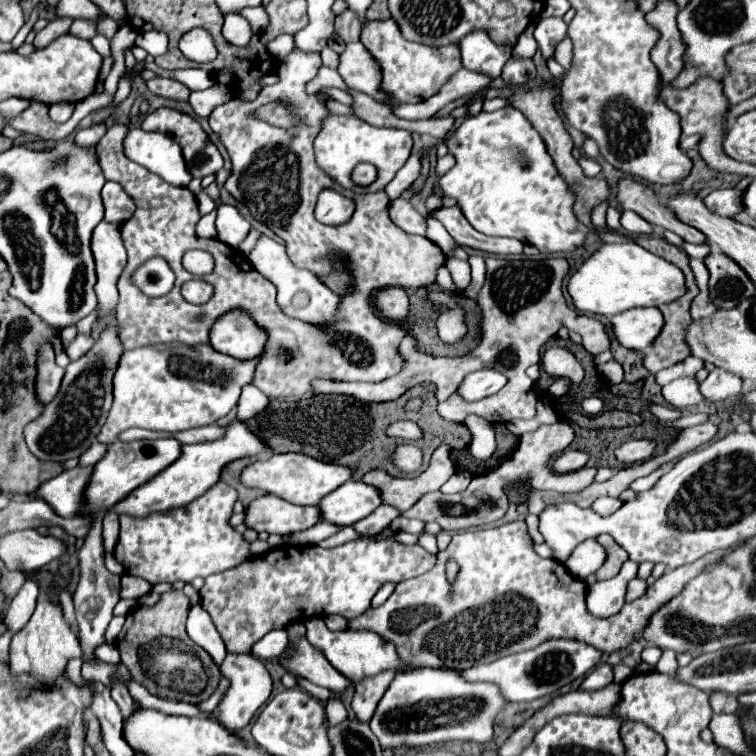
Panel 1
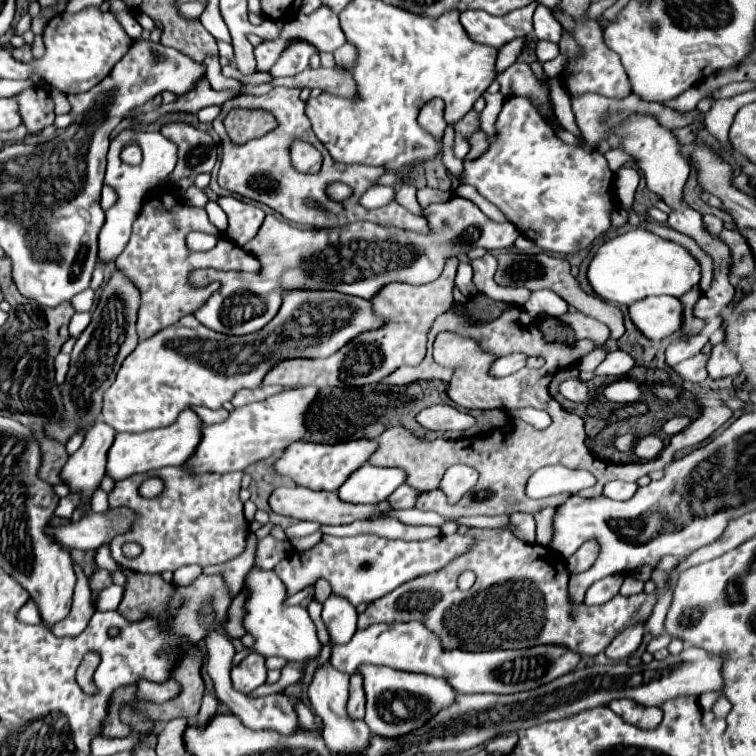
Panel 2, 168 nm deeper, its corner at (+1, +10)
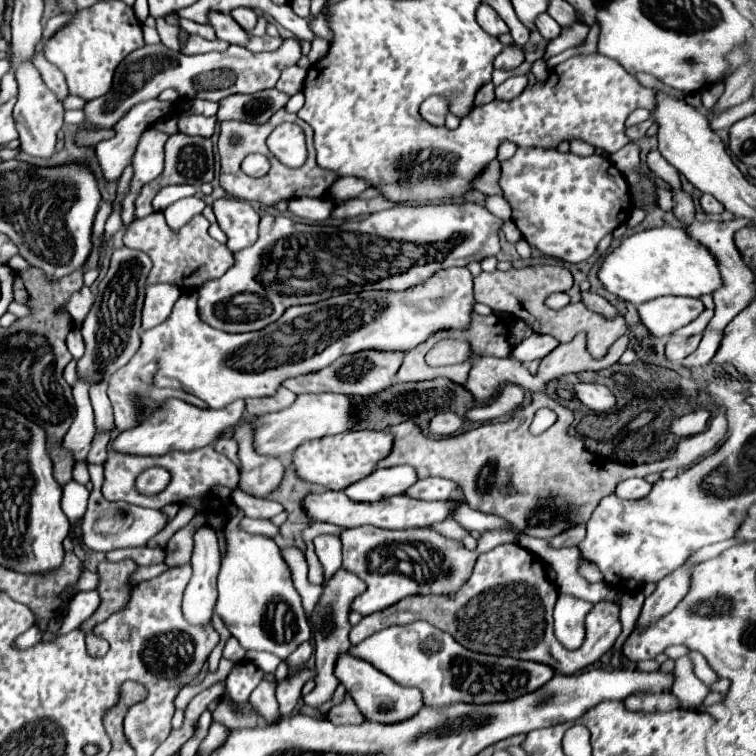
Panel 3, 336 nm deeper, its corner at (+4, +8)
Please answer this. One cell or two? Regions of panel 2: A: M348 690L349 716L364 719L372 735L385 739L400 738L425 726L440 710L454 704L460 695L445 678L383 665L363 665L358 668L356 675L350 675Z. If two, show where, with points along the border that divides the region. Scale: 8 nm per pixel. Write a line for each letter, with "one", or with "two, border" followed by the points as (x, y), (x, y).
A: two, border (357, 674), (363, 678), (365, 695), (364, 718)

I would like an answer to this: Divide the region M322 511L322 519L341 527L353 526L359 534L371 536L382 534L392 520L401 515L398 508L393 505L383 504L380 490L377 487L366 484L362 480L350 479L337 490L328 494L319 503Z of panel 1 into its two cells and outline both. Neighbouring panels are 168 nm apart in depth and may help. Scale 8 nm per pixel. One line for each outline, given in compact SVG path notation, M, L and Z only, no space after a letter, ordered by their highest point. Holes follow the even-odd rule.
M350 479L319 503L322 519L341 527L353 526L383 504L380 490L362 480Z
M382 504L378 506L372 514L359 520L353 527L359 534L365 534L365 536L371 536L372 534L382 534L387 529L392 520L395 520L401 513L398 508L393 505Z

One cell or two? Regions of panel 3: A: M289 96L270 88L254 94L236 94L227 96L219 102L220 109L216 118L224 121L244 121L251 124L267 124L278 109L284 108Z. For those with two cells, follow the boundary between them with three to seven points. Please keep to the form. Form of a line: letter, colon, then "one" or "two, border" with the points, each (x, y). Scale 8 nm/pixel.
A: one

